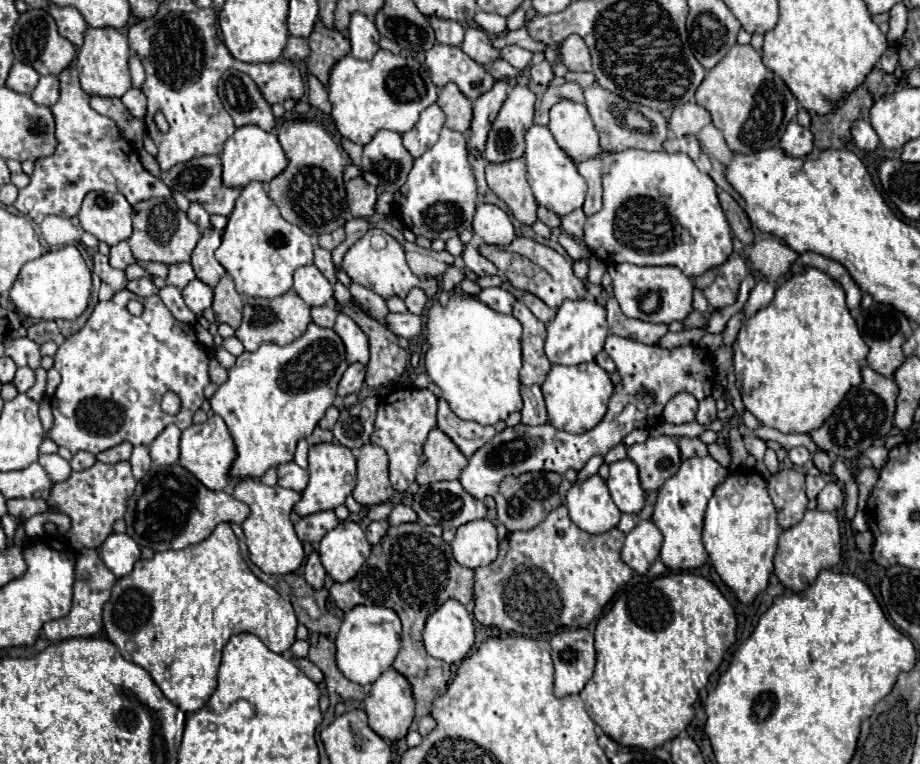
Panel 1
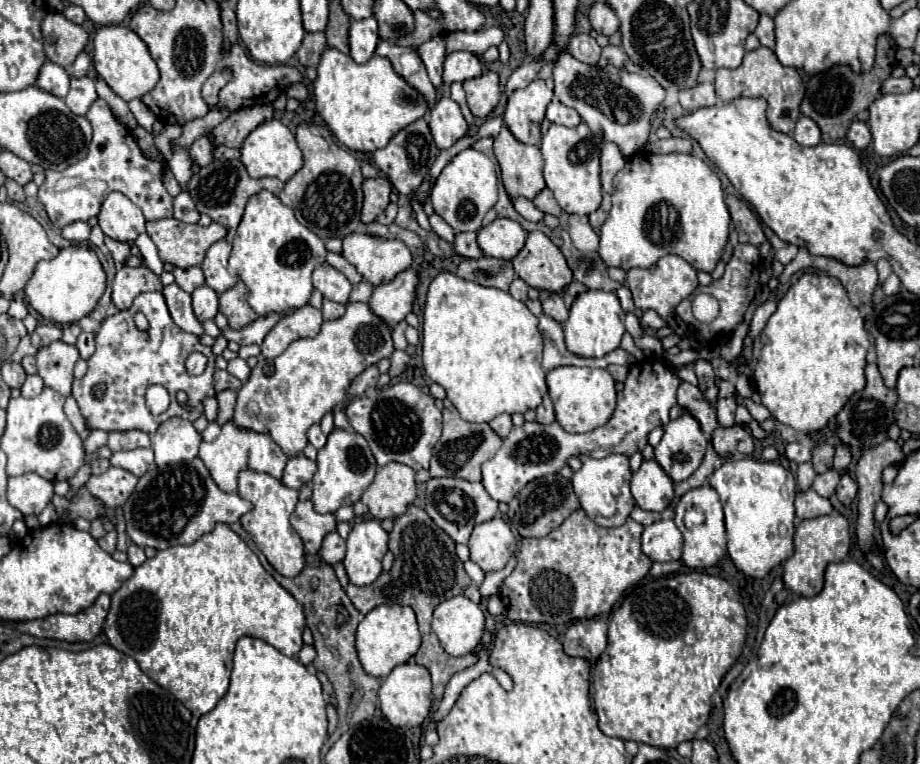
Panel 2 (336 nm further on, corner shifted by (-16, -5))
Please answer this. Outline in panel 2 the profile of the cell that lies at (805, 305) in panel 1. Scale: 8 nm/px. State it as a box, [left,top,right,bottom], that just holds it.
[749,273,870,433]

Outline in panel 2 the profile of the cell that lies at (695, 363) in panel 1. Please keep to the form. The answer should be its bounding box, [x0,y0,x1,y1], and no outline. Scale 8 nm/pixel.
[482,357,690,503]

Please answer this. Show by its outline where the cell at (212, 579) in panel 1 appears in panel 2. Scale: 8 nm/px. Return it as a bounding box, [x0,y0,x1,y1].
[104,523,306,717]

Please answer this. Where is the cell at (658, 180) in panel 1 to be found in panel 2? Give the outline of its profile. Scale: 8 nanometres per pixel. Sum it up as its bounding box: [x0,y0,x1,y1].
[600,153,730,273]

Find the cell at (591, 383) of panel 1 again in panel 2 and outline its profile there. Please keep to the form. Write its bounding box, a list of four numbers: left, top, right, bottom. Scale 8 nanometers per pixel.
[546,367,616,433]

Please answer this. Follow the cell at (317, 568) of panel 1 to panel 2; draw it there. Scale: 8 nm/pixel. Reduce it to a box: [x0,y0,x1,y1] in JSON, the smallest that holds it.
[320,533,346,565]

